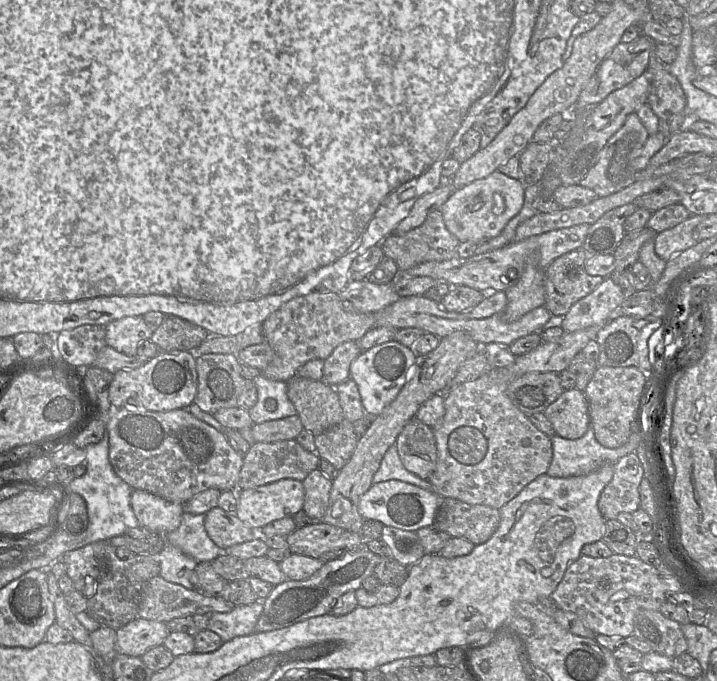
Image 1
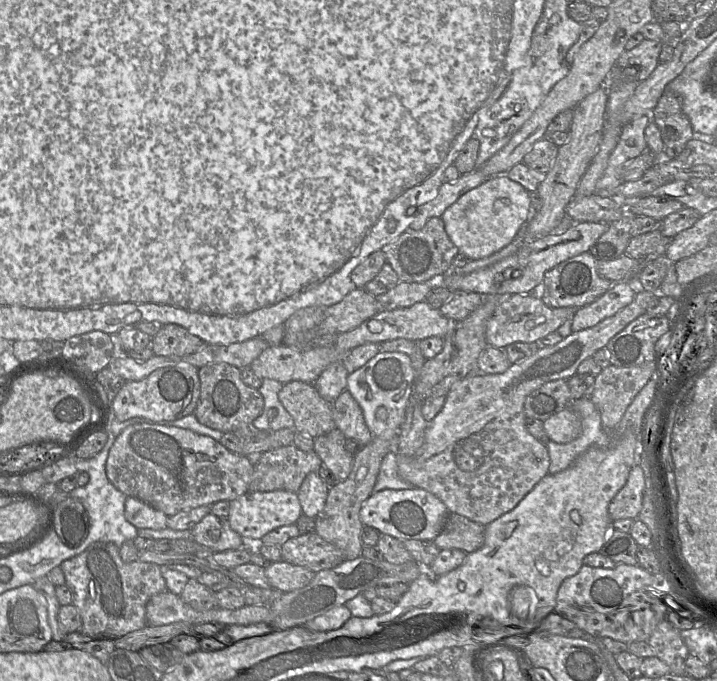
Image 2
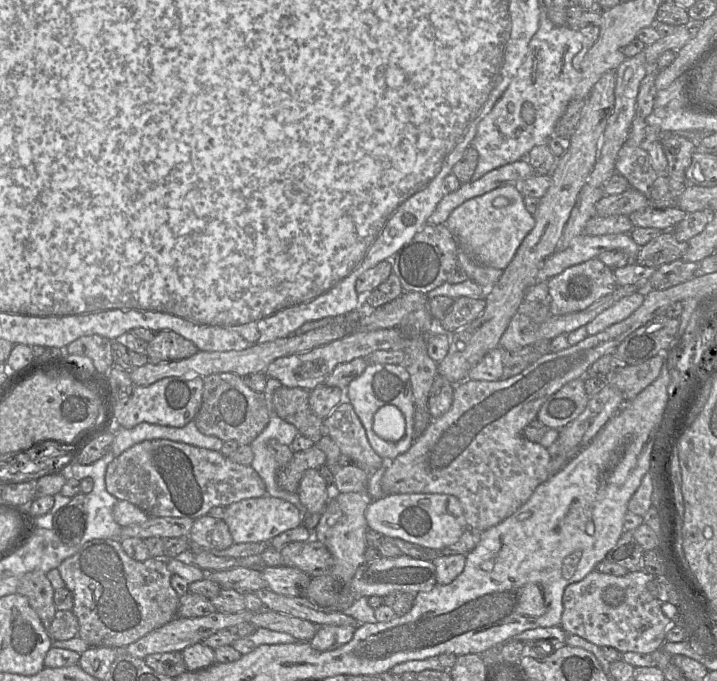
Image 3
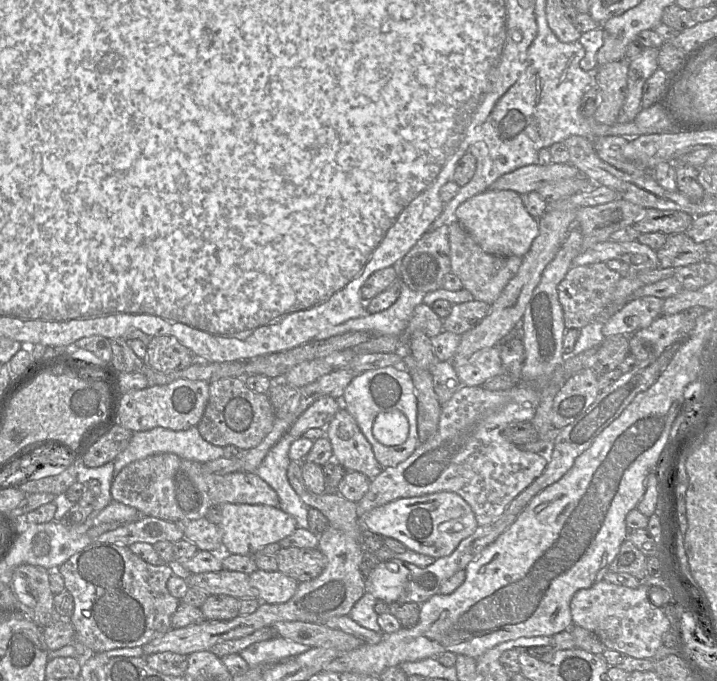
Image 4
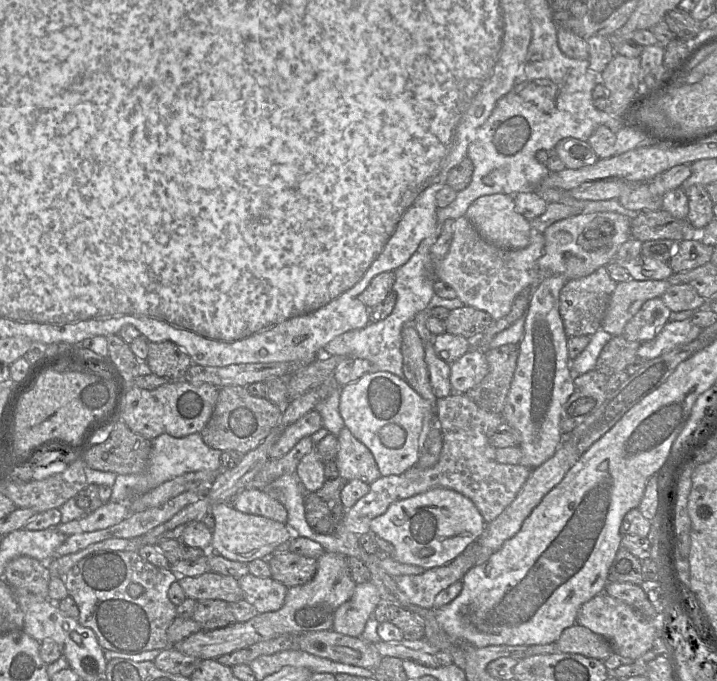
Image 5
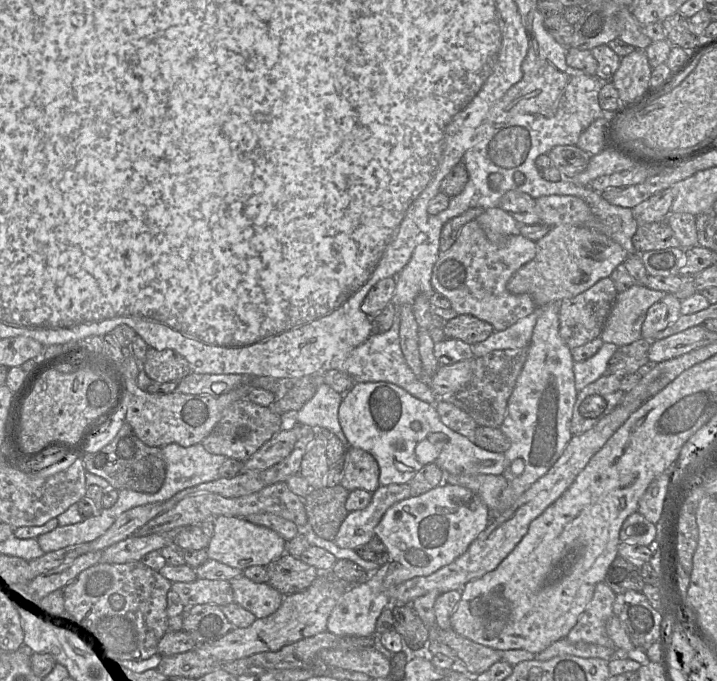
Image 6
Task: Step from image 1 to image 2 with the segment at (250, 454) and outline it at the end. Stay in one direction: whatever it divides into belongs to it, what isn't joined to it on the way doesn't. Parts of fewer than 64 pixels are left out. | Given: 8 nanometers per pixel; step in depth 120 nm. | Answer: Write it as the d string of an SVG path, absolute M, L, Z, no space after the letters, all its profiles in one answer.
M294 444L262 452L254 465L249 491L298 493L307 474L318 472L322 464L315 451L303 451Z

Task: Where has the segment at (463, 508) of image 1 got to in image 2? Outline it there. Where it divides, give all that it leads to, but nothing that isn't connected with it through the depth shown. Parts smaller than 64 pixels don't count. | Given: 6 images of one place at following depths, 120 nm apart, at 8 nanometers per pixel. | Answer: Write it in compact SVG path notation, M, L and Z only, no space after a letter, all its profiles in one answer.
M450 513L441 533L433 540L442 549L461 549L471 553L484 545L486 525L457 513Z

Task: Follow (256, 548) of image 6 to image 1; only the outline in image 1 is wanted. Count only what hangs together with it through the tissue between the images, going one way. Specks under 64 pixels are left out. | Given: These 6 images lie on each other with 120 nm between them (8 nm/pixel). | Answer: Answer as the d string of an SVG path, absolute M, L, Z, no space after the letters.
M281 479L269 484L238 490L237 517L253 529L292 517L303 509L305 490L303 481Z

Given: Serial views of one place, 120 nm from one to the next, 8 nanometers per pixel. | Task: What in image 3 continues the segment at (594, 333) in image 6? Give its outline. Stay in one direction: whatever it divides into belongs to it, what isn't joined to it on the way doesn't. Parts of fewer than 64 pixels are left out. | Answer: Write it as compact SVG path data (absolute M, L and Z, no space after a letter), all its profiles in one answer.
M599 258L573 265L547 281L551 297L550 310L553 315L566 315L582 311L602 297L611 294L617 287L613 269Z

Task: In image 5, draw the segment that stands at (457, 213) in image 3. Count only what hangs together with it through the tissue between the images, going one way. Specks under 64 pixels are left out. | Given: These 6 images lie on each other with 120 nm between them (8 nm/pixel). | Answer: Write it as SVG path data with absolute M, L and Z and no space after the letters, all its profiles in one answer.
M493 194L476 199L465 217L490 243L511 250L523 249L530 243L530 221L517 212L514 196Z

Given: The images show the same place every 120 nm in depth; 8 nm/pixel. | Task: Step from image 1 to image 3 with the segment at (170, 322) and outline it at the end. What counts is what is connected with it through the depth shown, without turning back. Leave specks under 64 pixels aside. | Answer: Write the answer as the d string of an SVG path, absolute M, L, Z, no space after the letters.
M173 331L157 332L146 348L149 362L152 363L189 358L198 351L195 344Z

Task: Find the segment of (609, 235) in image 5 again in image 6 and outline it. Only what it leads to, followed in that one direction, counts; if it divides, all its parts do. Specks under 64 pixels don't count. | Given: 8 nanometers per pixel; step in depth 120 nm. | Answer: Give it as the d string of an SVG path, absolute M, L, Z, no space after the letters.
M559 225L536 242L536 256L510 277L507 289L513 294L529 294L537 309L550 303L560 303L610 277L628 255L620 244L602 232L581 226Z

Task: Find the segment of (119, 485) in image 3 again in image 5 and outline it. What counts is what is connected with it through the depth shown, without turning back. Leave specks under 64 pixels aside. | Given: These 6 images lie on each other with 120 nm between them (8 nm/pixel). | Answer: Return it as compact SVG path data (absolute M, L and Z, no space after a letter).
M245 488L235 496L230 505L236 510L286 523L288 513L284 505L265 490Z

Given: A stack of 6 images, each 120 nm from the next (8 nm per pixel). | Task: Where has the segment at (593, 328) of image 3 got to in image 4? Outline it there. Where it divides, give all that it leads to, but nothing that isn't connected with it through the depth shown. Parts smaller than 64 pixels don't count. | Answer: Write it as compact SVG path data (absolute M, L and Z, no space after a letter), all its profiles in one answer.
M654 296L632 299L604 320L602 332L605 338L614 335L630 337L638 330L649 327L651 323L662 314L662 306L663 300Z

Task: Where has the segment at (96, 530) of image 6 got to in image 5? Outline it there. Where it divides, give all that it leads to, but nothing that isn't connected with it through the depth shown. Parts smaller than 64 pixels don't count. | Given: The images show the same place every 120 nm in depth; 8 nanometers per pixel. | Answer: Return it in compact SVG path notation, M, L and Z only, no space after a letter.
M107 502L94 512L87 512L83 517L60 523L56 528L65 536L102 530L120 523L130 515L128 505Z

